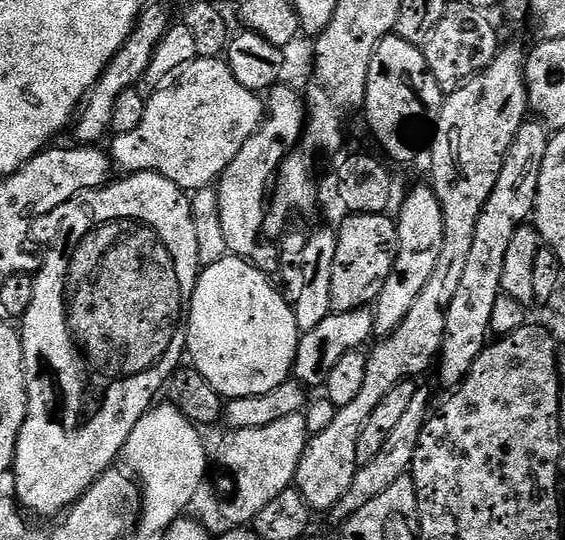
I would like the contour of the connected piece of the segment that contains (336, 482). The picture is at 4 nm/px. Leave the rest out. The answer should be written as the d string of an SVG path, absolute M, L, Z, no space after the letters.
M504 46L483 71L478 71L471 78L463 80L444 98L443 107L434 120L433 134L429 139L429 147L431 143L429 185L435 190L443 218L441 253L437 257L437 265L433 265L433 273L429 276L429 281L425 281L425 289L421 289L421 293L417 293L417 301L413 301L413 307L409 309L409 313L405 313L405 317L397 325L395 331L380 338L379 344L369 351L365 381L357 395L353 397L353 401L349 401L347 405L336 410L329 429L321 429L321 433L310 436L307 440L307 448L297 465L294 486L299 488L301 497L305 497L312 512L330 512L339 504L341 497L351 491L353 477L361 466L357 457L359 434L365 421L373 413L373 409L385 397L385 393L389 393L389 389L393 389L398 383L415 377L411 375L421 374L430 363L432 366L436 362L439 347L443 344L445 313L449 301L453 301L453 296L457 293L457 284L461 281L461 272L465 269L465 260L469 257L469 249L473 245L473 233L477 231L477 217L481 215L481 209L485 207L485 201L489 199L489 193L493 191L493 185L497 183L501 165L505 161L509 145L513 141L517 129L521 129L521 125L529 115L527 82L523 76L524 62L524 48Z

